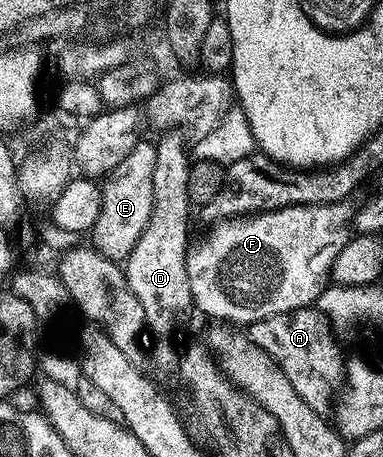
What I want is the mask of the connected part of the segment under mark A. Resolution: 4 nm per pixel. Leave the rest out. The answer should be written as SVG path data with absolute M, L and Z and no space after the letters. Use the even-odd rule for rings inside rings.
M318 305L253 321L246 324L245 330L253 345L261 345L261 349L265 349L265 353L277 361L281 373L289 377L289 385L297 389L301 401L305 401L309 409L321 416L326 416L332 410L333 392L340 386L345 373L345 355L339 352L339 343L335 340L337 335L329 317Z

